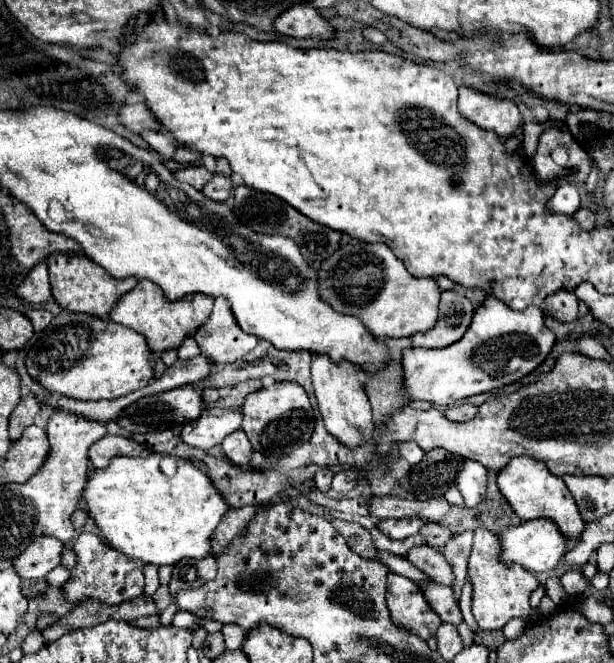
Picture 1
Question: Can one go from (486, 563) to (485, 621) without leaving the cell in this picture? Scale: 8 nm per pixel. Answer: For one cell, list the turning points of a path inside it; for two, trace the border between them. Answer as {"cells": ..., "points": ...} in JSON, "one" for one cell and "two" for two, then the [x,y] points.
{"cells":"one","points":[[496,594]]}

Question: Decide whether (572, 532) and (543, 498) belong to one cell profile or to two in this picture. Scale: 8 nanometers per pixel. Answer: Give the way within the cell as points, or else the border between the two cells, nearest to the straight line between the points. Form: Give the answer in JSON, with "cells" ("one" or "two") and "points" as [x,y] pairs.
{"cells":"one","points":[[564,512]]}

